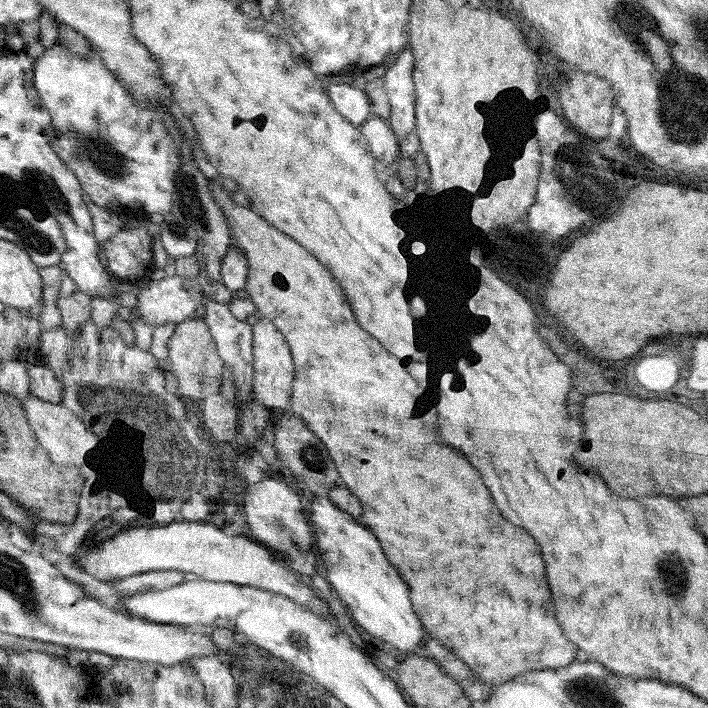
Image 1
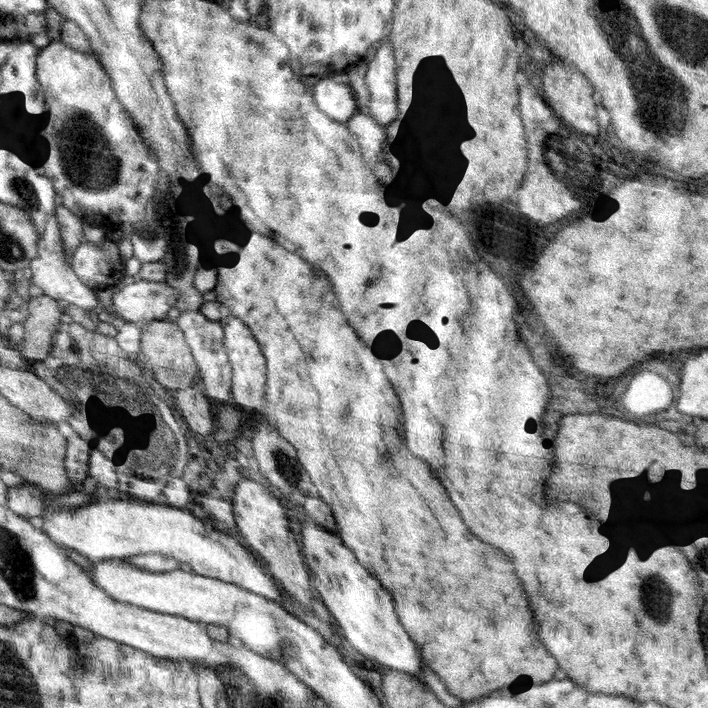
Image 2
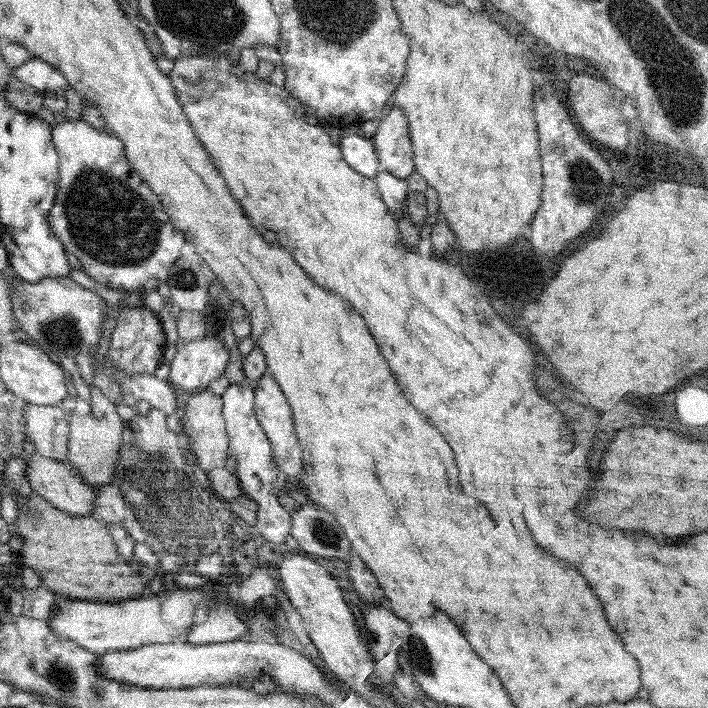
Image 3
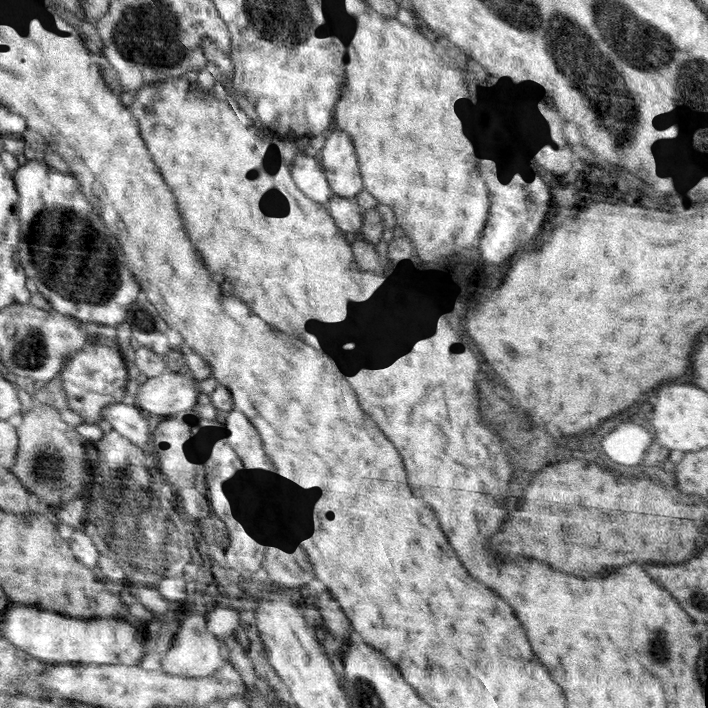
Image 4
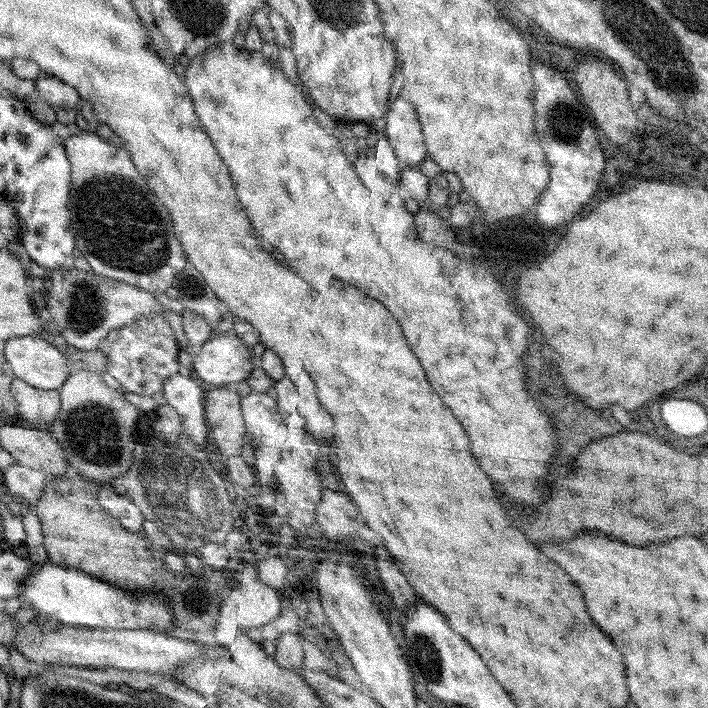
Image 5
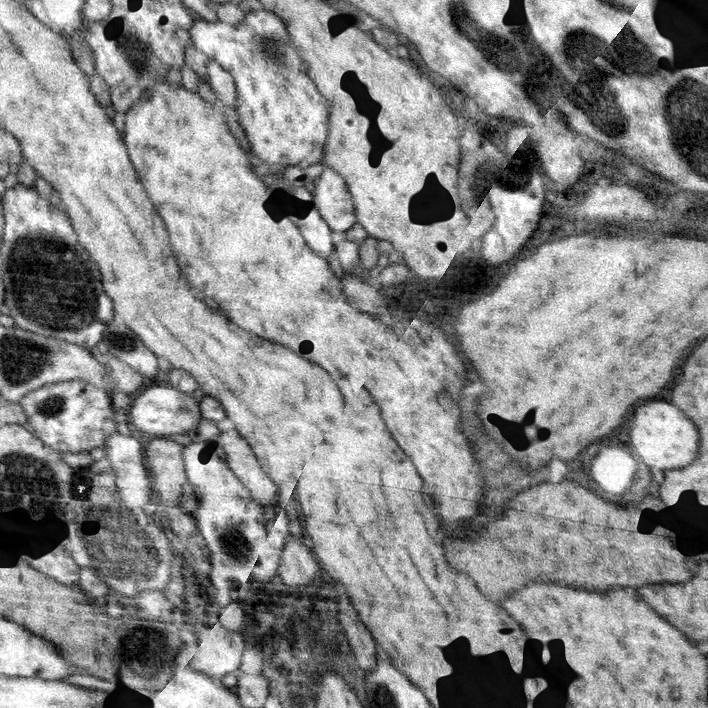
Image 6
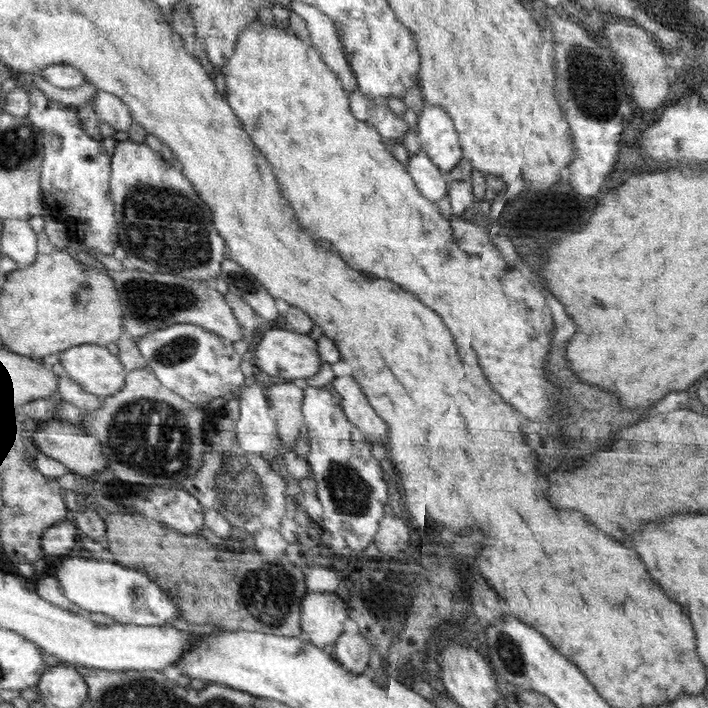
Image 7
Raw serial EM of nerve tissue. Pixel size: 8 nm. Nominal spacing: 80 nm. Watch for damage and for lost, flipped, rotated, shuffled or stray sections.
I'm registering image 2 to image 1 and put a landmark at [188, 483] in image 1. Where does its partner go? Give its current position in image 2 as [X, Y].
[169, 466]

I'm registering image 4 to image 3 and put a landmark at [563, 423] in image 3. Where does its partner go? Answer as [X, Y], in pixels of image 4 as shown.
[516, 432]

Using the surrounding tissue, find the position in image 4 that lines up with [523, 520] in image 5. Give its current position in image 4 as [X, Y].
[462, 551]

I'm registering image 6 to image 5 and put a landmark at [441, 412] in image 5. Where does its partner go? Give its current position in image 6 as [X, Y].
[397, 451]

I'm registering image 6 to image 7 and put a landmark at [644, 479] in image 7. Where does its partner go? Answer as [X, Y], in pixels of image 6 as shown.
[527, 550]

